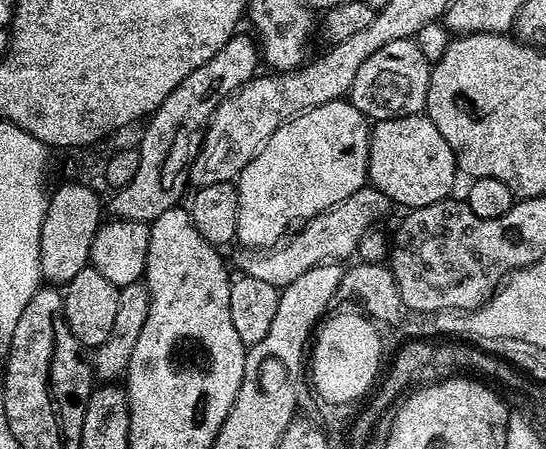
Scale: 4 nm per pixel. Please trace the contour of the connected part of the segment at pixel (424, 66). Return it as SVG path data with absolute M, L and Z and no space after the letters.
M396 39L366 58L355 72L348 99L372 122L419 115L427 107L430 76L431 63L422 56L415 39Z

